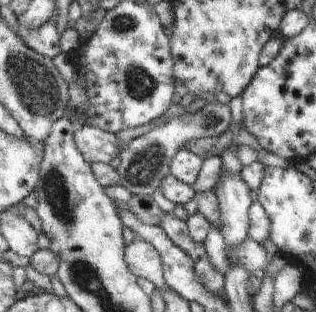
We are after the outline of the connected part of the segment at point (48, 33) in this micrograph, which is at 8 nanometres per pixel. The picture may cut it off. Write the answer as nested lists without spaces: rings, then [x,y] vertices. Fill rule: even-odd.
[[[54,20],[34,29],[20,24],[17,34],[21,37],[24,45],[51,60],[61,52],[61,37],[56,30]]]

